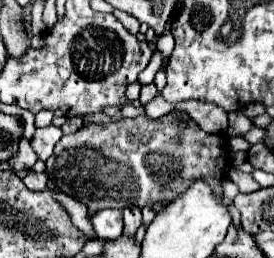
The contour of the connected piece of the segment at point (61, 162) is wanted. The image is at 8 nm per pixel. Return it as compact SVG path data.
M174 110L158 120L136 116L136 118L122 118L106 126L102 124L84 126L76 134L62 136L54 146L54 154L46 162L46 174L50 182L66 196L80 200L82 204L88 204L88 216L94 216L104 208L128 208L128 206L152 208L156 202L166 206L172 200L176 200L176 196L186 192L196 180L204 180L216 196L222 196L222 180L226 178L228 168L230 168L230 150L226 136L204 132L186 112L180 110Z

